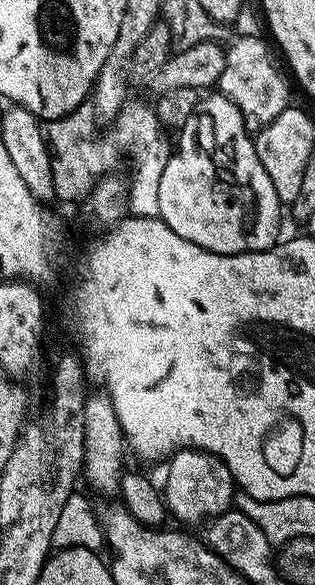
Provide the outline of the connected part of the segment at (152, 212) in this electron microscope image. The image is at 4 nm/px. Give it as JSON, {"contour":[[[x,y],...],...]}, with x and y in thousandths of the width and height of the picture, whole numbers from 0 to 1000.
{"contour":[[[419,168],[394,176],[381,193],[352,207],[356,221],[346,226],[305,232],[305,210],[311,200],[289,176],[270,174],[219,198],[149,214],[146,238],[165,268],[175,333],[187,340],[263,344],[308,308],[346,299],[365,289],[356,285],[406,260],[419,272],[419,301],[406,308],[406,354],[416,368],[505,371],[502,318],[540,265],[540,239],[533,246],[537,227],[495,198],[492,183]]]}

